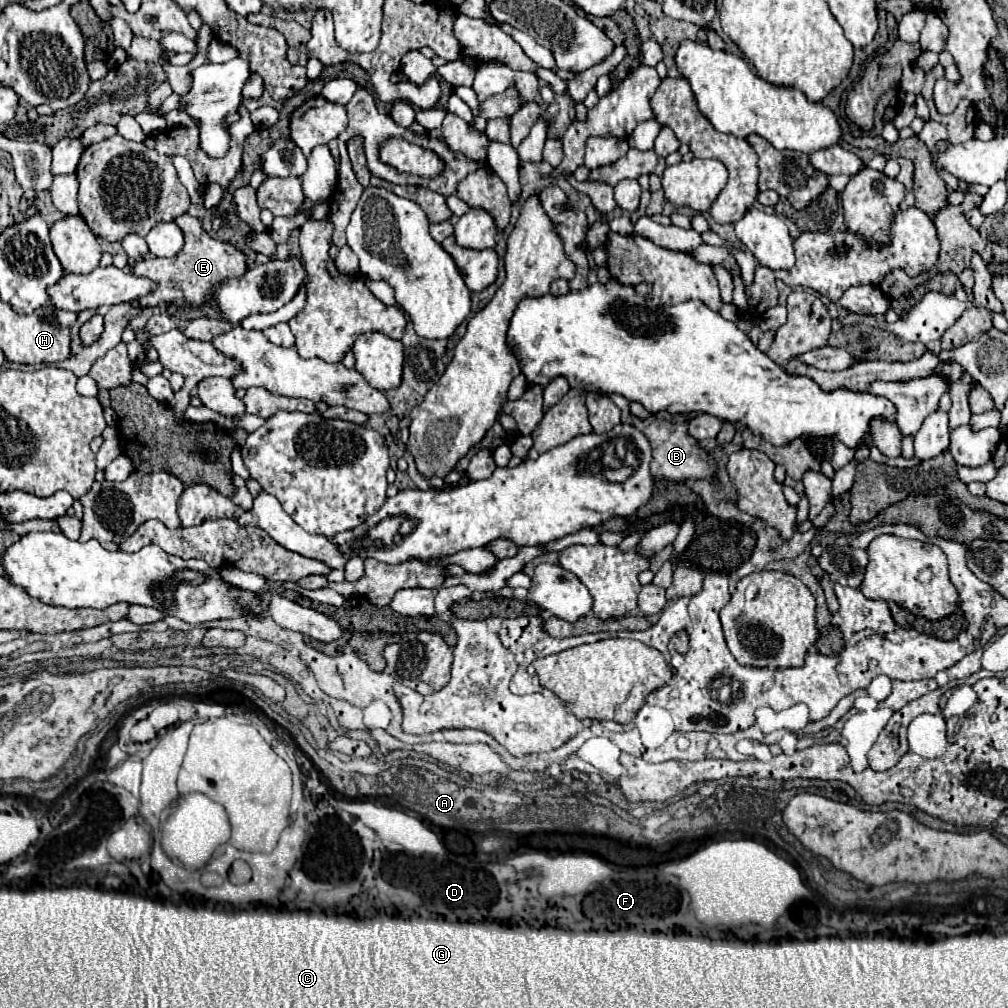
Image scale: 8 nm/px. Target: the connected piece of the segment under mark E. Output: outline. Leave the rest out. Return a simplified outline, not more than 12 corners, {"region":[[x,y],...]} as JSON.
{"region":[[180,215],[184,249],[144,259],[134,275],[158,291],[142,307],[206,305],[226,279],[248,271],[242,251]]}

